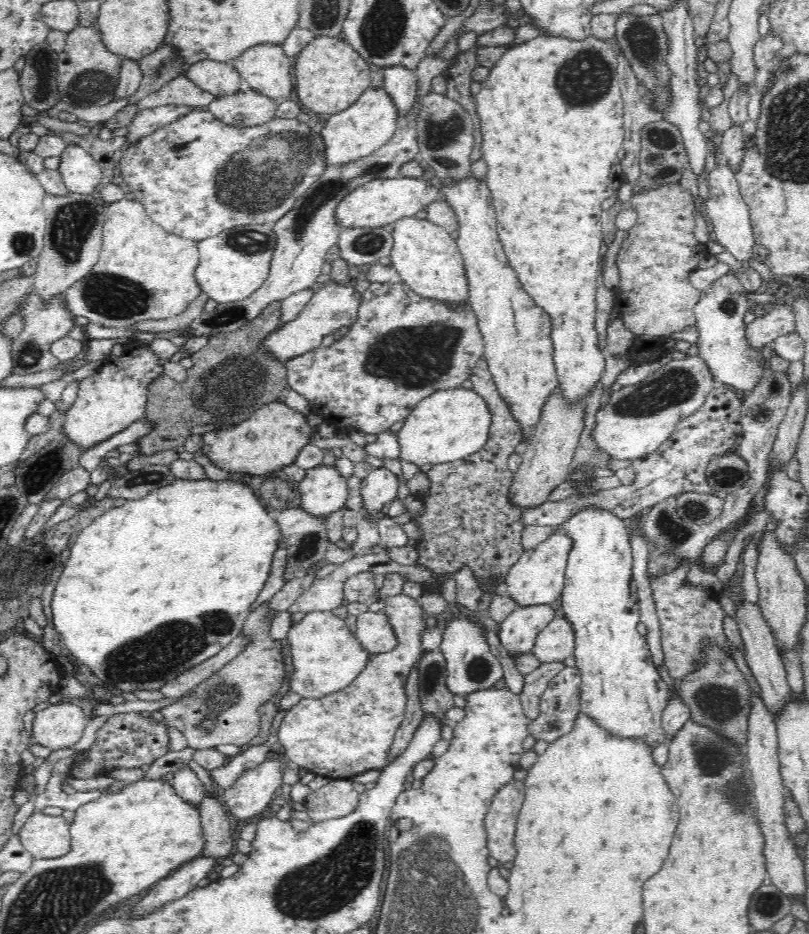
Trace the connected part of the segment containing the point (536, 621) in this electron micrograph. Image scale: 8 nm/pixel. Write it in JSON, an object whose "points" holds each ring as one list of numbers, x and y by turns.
{"points":[[550,605,517,608,498,624,500,646,510,658,528,654,541,627,554,619]]}

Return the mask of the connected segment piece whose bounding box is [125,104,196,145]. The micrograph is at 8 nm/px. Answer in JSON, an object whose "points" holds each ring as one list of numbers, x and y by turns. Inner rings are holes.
{"points":[[170,104,170,106,158,106,136,111,134,113,135,117,128,125,128,134,126,134,125,142,133,145,140,138,152,134,156,129,162,128,170,121,194,110,196,108,192,106,174,106]]}

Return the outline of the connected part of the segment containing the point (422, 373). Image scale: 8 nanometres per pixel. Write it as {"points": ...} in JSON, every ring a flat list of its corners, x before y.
{"points":[[401,280,397,283,369,283,366,285,364,292,359,294,359,303,355,312,355,317,348,327,346,334,340,334,332,344,320,343,317,347,308,349,299,355,291,356,283,362,285,366,285,379,288,390,292,390,312,407,311,413,316,414,328,424,331,424,336,429,338,435,350,431,362,432,367,434,377,434,387,432,390,428,398,422,404,420,408,416,409,410,412,410,420,399,427,398,430,394,435,394,441,390,455,389,462,386,465,380,469,379,472,369,475,368,476,363,482,358,484,343,477,327,477,320,474,313,469,306,458,308,458,310,450,310,439,302,426,300,412,292,408,285]]}

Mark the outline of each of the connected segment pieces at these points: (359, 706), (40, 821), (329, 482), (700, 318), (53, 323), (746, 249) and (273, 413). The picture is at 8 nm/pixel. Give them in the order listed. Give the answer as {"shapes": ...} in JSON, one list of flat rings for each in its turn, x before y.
{"shapes":[[[403,593,386,598,382,612,396,637,394,648,371,655,348,686,320,697,302,696,280,720,277,746,282,746,285,755,306,771,350,778,371,769,380,770,390,761,385,752,404,720,405,686,424,651,421,634,425,624,418,599]],[[35,810,18,832,22,846,36,858,54,858,70,846,68,823,63,816,50,816]],[[328,464,311,469,306,472,305,478,298,484,298,494,300,494,300,498,298,497,298,500,300,500,299,509,312,518,325,519,328,514,345,508,346,485,346,479,342,479]],[[733,273,718,278,708,291,702,292,693,308,693,326,698,332,698,342,694,342,698,348,697,356,706,365,717,389,725,394,728,391,735,391,738,396,748,394,765,377,772,376,772,372,766,371,768,360,764,351,748,341,744,314,749,310,749,304,745,288,737,279,737,273]],[[32,290,20,305,18,312,24,317,24,328,12,343,13,365,11,366,11,372,19,375,27,375,56,368,59,361,51,356,49,344,53,340,68,335,70,330,76,325,74,321,75,316,65,309,62,294,54,296,54,300,50,304,45,304,45,302,39,300,35,295,35,291]],[[718,161,712,170,706,170,702,180,704,180,704,190,706,190,704,192,706,200,697,198,696,203,702,204,703,214,712,224,712,232,716,236,715,242,724,246,739,262,752,260,754,257,752,248,755,242,749,223,749,208,740,195,740,189,733,171,728,165,722,165,722,162,719,163]],[[279,400,256,410,252,417,238,425,204,434,202,452,216,468,224,472,267,477,276,470,293,465,298,451,310,442,311,435,315,432,303,414]]]}

